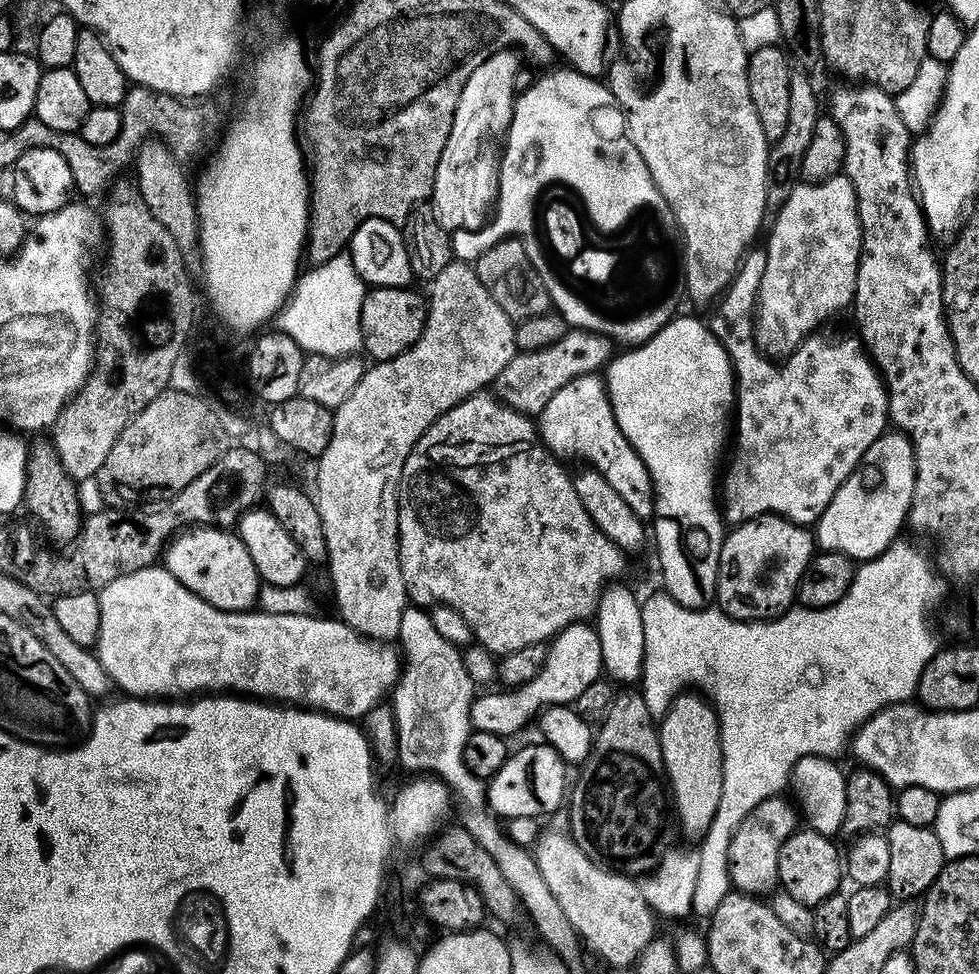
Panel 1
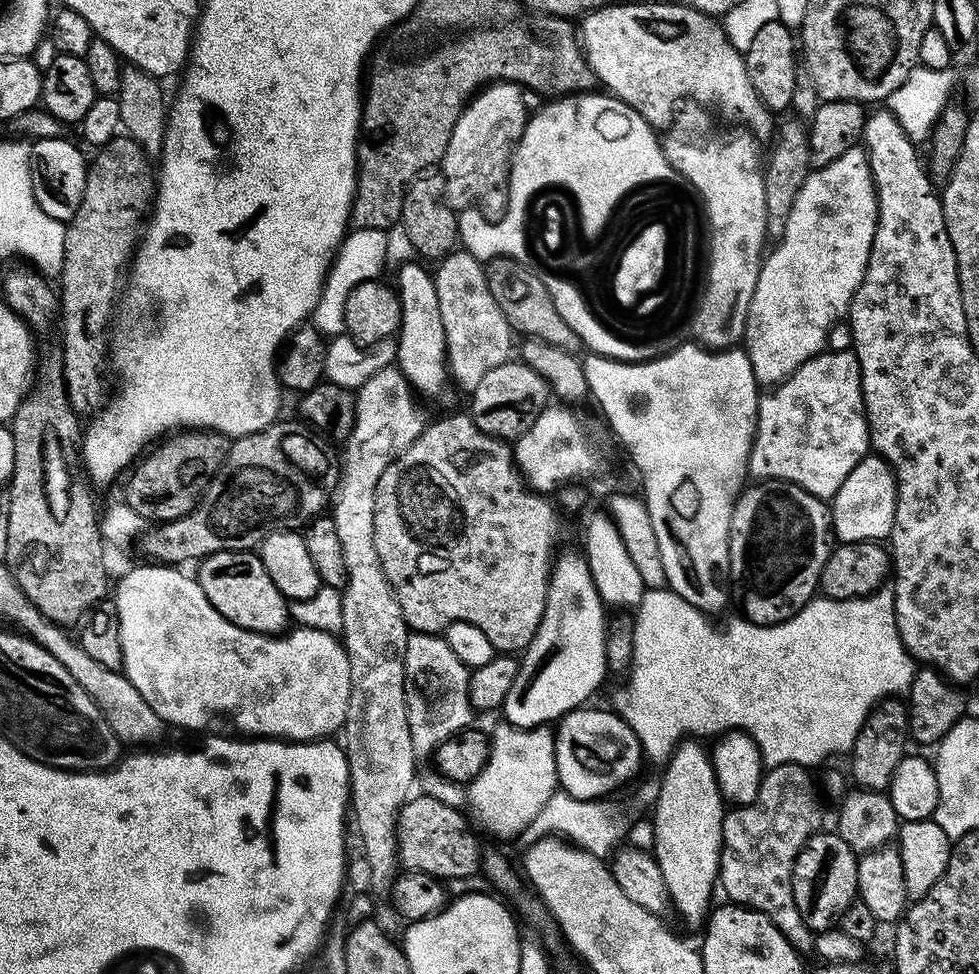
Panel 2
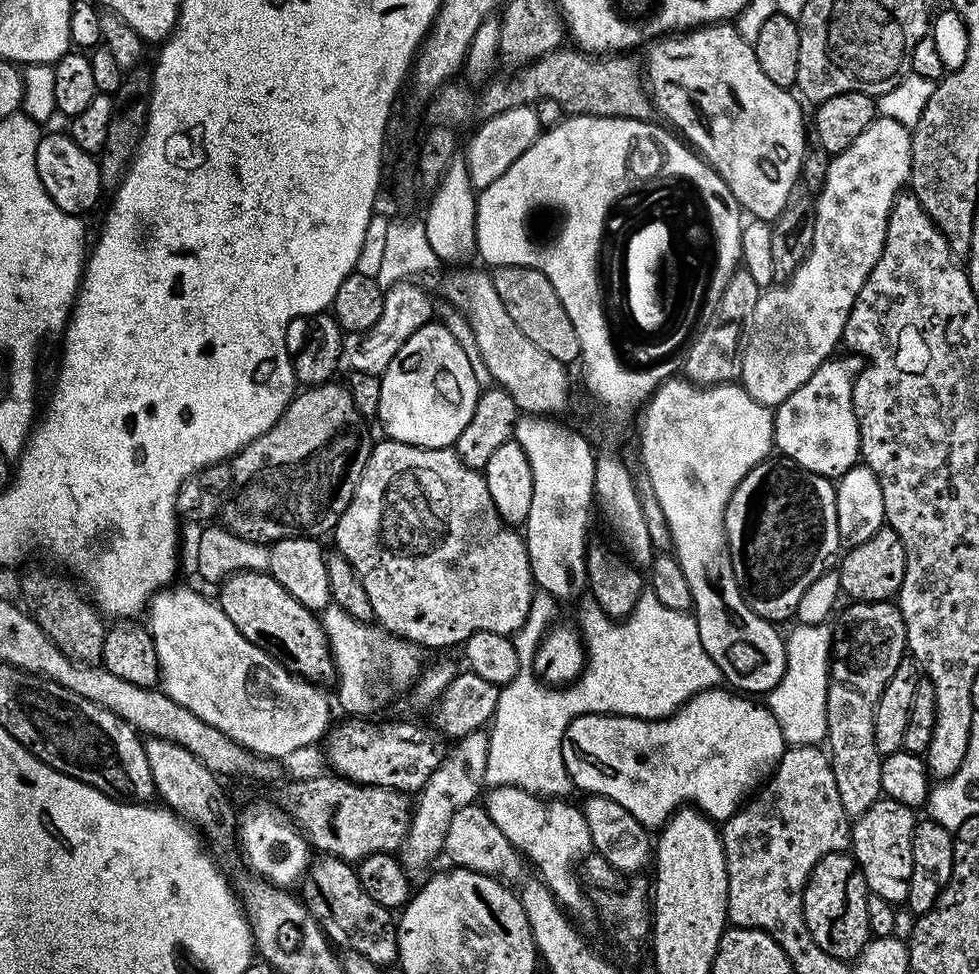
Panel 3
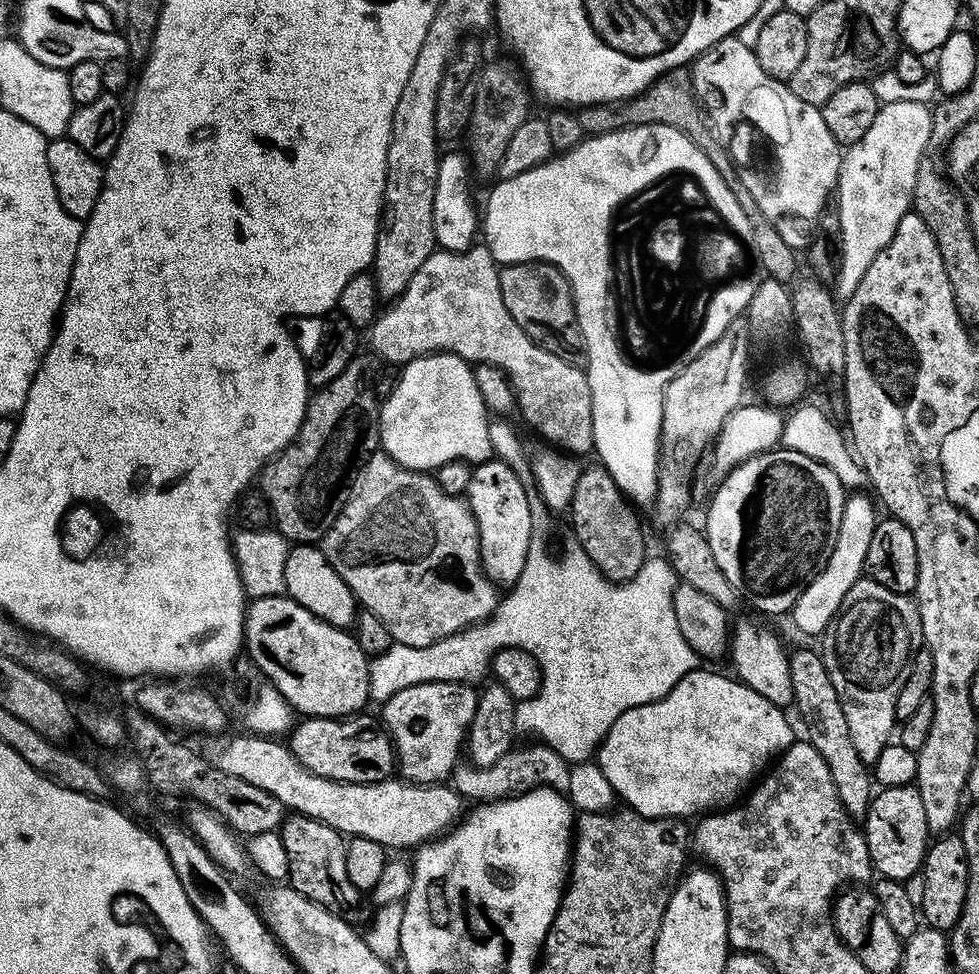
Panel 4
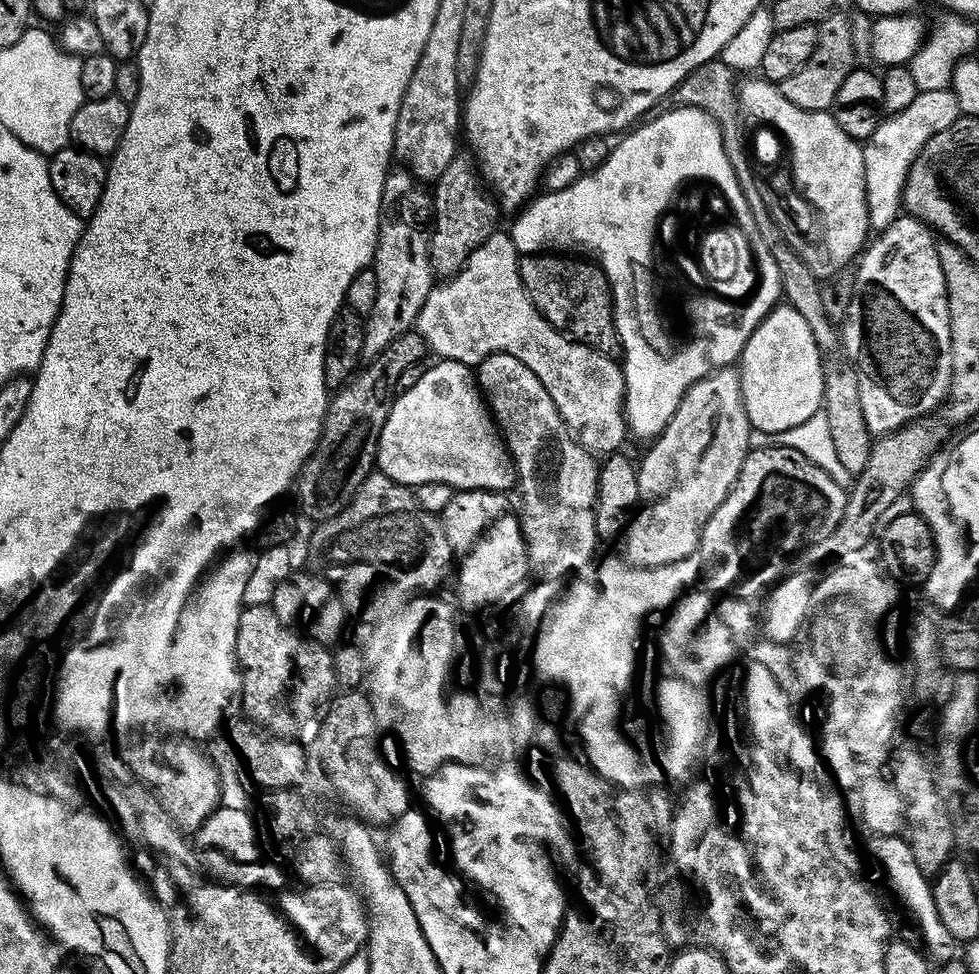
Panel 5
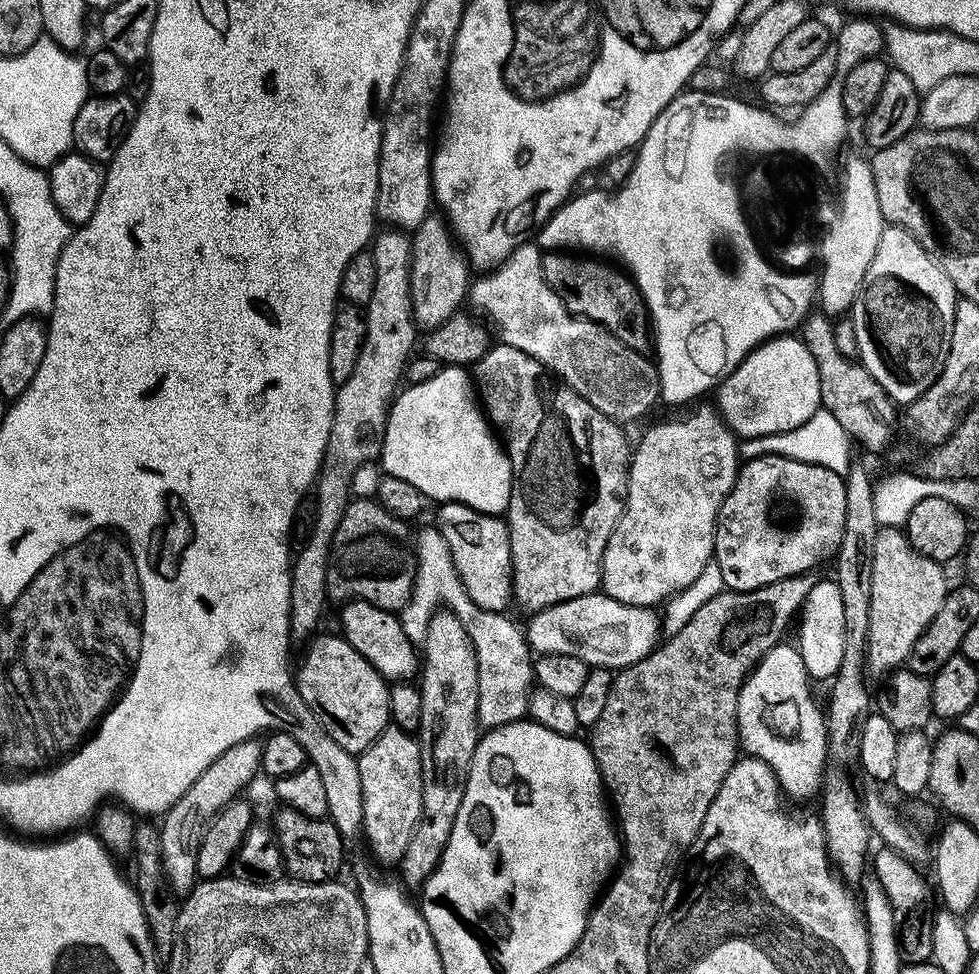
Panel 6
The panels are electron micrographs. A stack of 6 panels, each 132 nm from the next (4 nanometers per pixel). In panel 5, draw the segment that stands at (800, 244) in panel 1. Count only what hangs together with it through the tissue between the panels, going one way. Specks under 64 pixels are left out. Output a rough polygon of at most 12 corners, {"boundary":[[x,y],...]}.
{"boundary":[[944,88],[881,119],[863,145],[873,229],[901,215],[914,158],[962,113]]}

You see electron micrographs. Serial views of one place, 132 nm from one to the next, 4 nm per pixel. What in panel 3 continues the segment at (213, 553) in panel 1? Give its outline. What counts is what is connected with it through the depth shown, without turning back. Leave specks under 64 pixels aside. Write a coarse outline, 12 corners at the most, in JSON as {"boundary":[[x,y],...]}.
{"boundary":[[267,571],[218,589],[226,618],[293,676],[331,681],[321,617]]}

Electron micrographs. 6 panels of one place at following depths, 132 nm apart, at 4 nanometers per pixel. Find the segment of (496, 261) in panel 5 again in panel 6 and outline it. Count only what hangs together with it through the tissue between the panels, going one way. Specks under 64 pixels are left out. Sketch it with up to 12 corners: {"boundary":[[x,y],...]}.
{"boundary":[[520,244],[471,281],[499,343],[617,422],[646,415],[660,376],[568,312]]}

